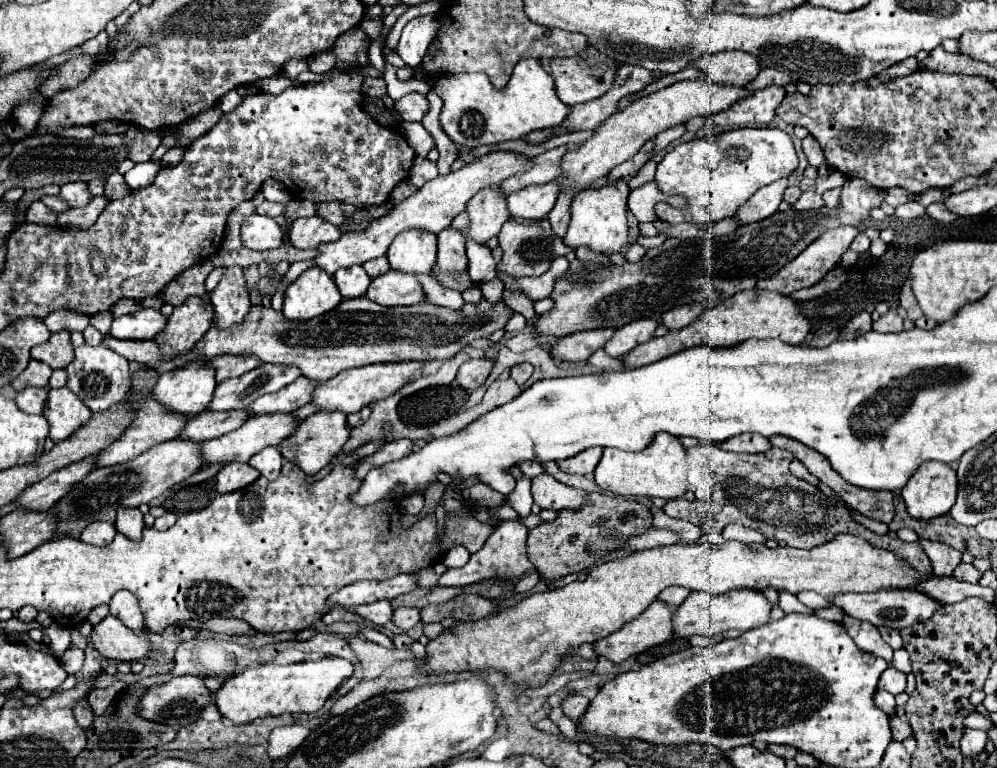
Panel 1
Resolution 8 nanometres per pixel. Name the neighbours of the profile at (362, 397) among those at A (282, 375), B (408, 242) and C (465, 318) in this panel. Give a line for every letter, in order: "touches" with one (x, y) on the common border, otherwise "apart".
A: apart
B: apart
C: touches (372, 364)

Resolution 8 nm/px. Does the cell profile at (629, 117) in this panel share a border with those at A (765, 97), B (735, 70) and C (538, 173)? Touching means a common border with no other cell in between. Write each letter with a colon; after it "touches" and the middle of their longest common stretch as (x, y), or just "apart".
A: touches (731, 106)
B: touches (722, 83)
C: touches (561, 161)

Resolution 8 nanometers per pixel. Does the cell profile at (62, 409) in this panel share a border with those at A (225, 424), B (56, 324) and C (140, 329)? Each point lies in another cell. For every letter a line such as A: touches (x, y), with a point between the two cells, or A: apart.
A: apart
B: apart
C: apart

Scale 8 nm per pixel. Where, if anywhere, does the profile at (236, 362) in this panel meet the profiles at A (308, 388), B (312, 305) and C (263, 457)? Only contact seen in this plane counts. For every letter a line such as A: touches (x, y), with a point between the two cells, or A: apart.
A: apart
B: apart
C: apart

